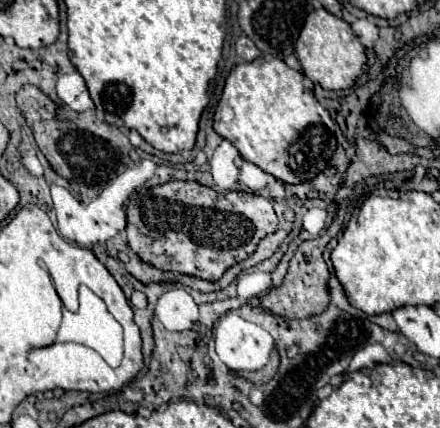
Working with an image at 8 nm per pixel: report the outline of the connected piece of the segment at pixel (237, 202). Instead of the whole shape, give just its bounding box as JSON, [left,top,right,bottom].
[126,181,278,281]

